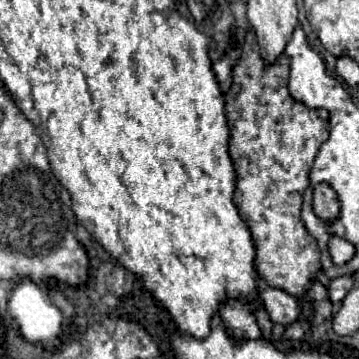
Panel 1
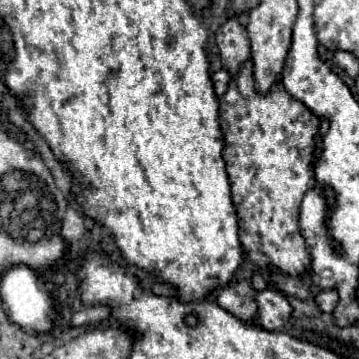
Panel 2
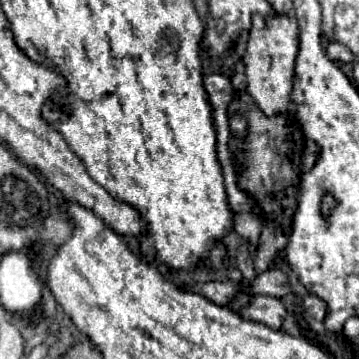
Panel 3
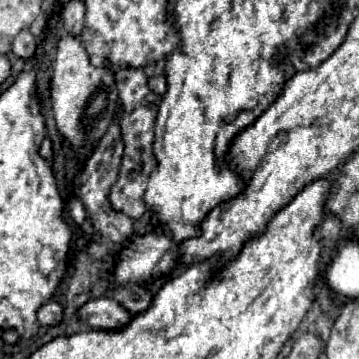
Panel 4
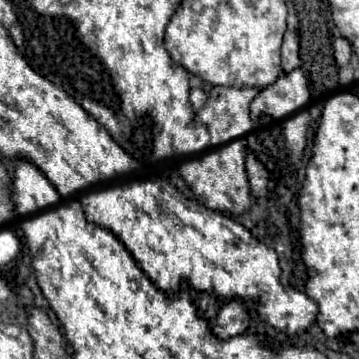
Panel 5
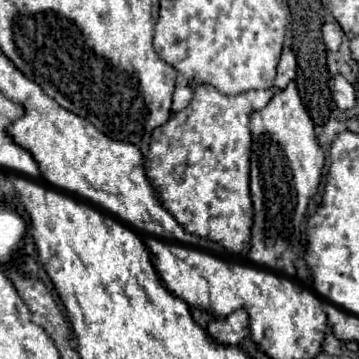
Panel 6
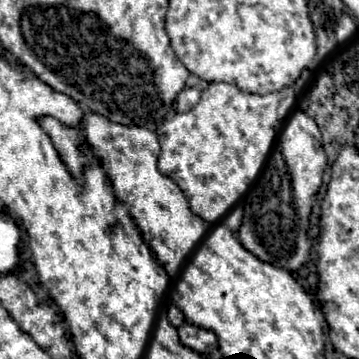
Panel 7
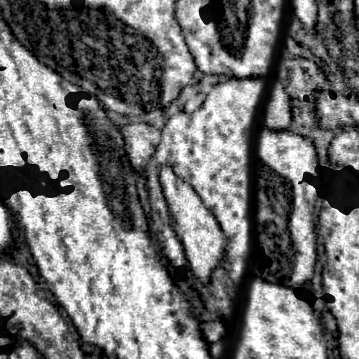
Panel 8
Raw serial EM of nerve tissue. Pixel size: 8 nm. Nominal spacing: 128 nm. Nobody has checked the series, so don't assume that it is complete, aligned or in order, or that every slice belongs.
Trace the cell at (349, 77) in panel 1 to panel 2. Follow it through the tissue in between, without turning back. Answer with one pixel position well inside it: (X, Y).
(346, 61)

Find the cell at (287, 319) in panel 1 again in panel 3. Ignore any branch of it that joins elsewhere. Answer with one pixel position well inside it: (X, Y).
(271, 311)

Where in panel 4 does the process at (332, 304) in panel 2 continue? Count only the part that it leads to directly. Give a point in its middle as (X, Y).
(50, 315)

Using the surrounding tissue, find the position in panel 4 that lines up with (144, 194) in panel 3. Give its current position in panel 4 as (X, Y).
(214, 194)

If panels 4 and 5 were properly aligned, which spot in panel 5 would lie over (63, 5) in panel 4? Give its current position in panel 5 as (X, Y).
(299, 17)

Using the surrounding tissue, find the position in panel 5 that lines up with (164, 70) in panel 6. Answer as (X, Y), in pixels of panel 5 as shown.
(173, 74)

